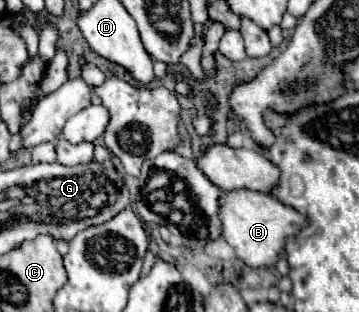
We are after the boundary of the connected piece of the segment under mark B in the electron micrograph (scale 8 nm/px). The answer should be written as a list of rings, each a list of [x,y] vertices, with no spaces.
[[[244,188],[222,192],[218,216],[222,222],[222,238],[236,250],[236,256],[252,268],[274,266],[284,250],[282,244],[286,244],[286,236],[294,236],[294,232],[306,224],[306,216],[294,212],[294,208],[286,208],[286,204],[278,204],[274,196]]]

